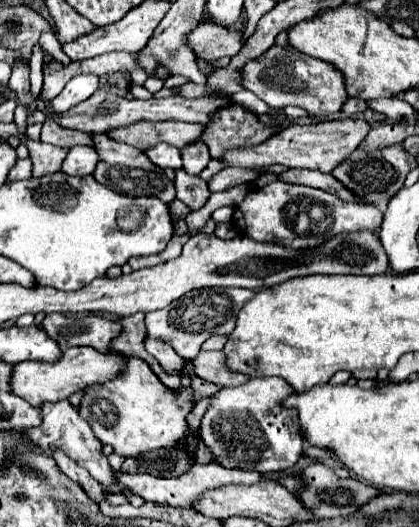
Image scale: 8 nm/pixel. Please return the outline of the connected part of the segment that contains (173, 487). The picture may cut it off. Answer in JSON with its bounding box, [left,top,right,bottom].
[107,463,263,507]

